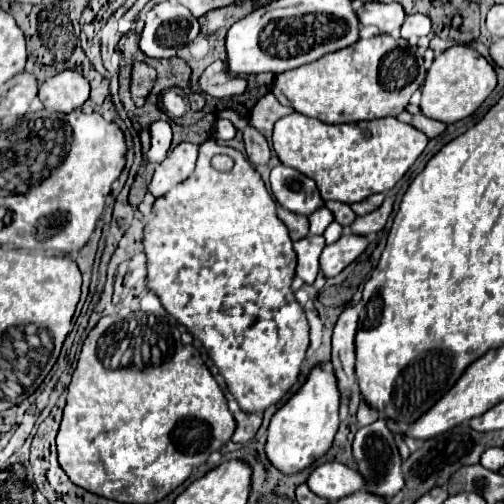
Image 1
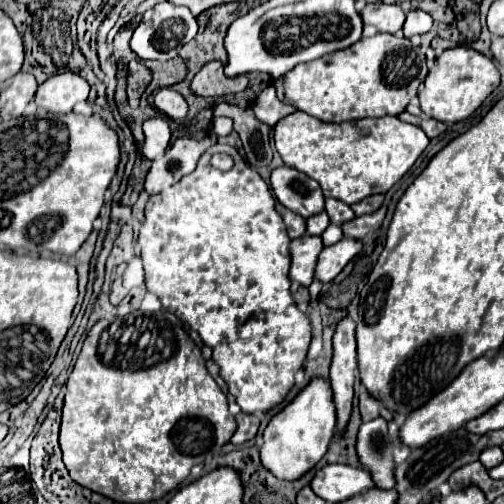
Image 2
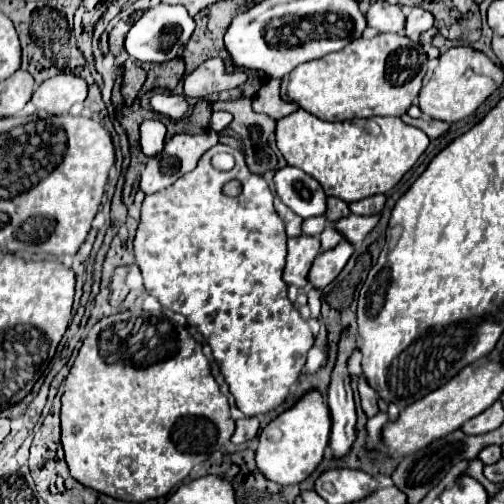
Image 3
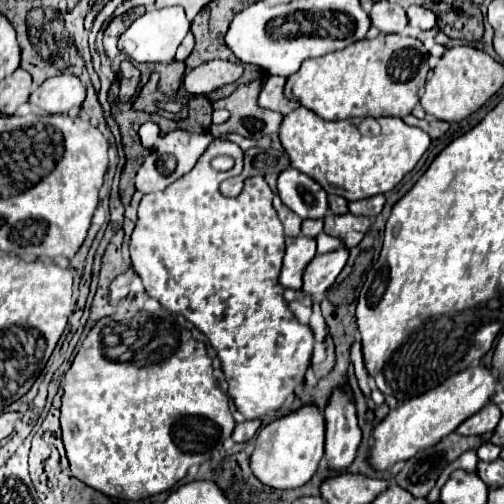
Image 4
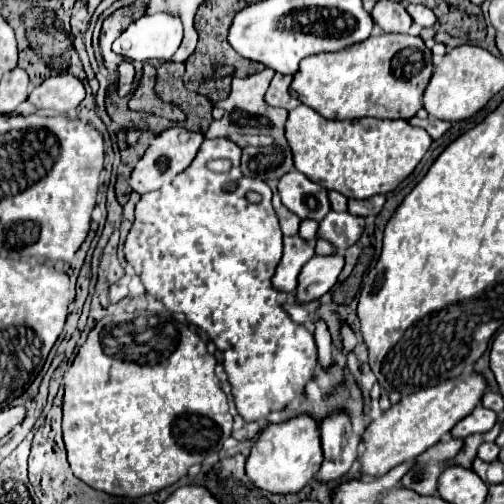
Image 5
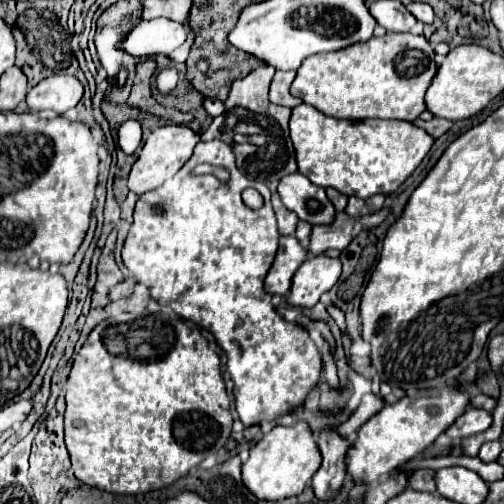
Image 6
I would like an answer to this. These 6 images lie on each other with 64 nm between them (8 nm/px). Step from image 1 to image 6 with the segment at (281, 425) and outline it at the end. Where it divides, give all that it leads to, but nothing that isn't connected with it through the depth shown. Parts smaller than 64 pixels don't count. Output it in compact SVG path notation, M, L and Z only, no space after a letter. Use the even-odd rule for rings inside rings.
M298 422L296 426L284 428L274 426L270 434L266 434L252 450L250 458L242 464L242 480L244 486L258 498L268 502L278 502L290 496L302 494L306 482L320 468L320 452L312 438L312 432L306 422Z

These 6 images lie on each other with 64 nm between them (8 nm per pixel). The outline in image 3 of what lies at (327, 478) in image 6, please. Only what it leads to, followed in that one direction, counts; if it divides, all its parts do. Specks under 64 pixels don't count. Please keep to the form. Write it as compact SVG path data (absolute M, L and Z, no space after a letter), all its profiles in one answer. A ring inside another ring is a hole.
M348 328L340 340L338 362L336 362L332 382L328 388L328 398L326 398L330 420L332 420L328 446L332 450L334 460L348 456L356 440L356 410L354 410L350 372L348 372L348 360L352 352L354 352L354 330Z

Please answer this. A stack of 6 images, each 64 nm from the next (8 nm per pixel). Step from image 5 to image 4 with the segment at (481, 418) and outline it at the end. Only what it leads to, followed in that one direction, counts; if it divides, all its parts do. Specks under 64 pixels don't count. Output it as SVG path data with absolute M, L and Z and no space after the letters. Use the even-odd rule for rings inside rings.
M486 404L480 412L476 412L476 416L470 416L468 420L464 420L464 424L460 424L460 428L456 428L456 432L460 432L462 436L478 436L478 434L482 434L478 430L492 432L500 418L502 418L502 412L494 404Z

